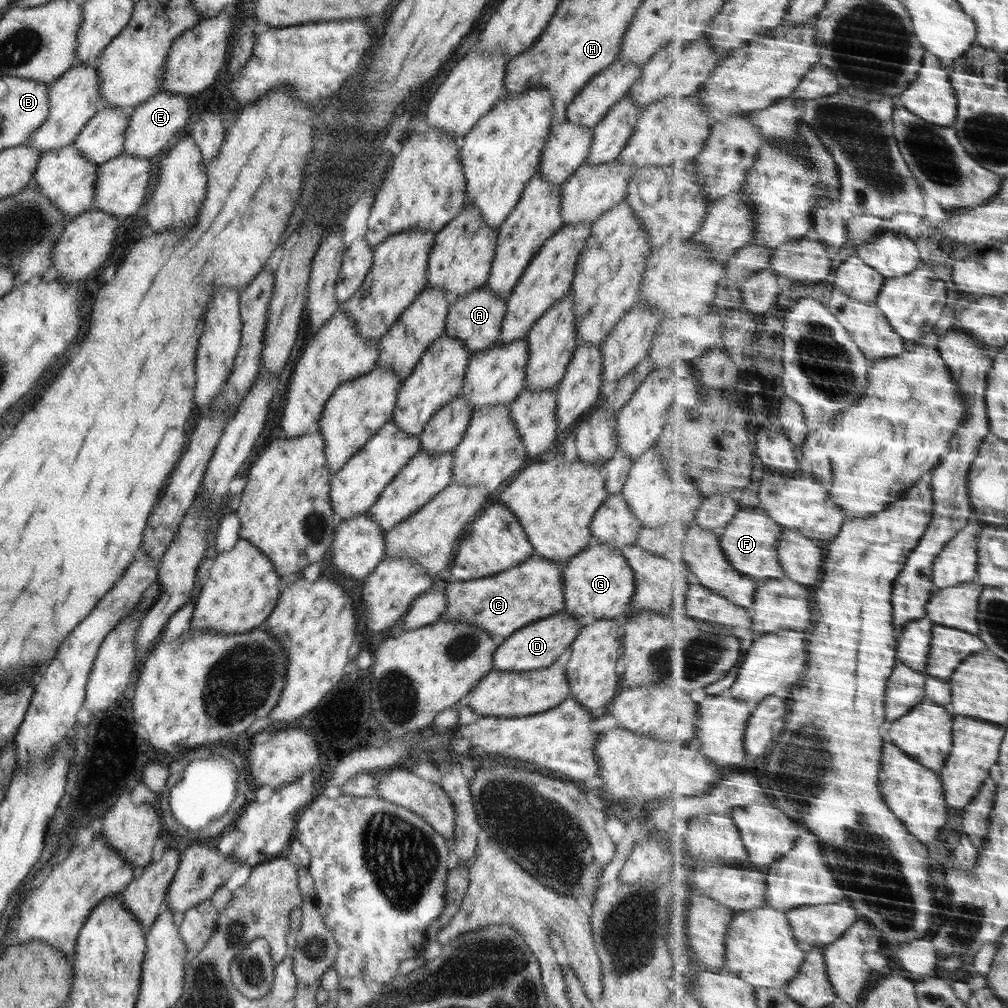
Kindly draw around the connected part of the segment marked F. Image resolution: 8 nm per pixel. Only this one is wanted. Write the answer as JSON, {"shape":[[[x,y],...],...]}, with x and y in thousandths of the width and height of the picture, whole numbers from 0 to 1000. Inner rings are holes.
{"shape":[[[757,504],[736,505],[728,518],[720,524],[720,528],[715,531],[716,543],[728,563],[745,571],[756,581],[764,574],[781,572],[779,563],[776,562],[773,544],[778,526],[780,523],[770,518]]]}

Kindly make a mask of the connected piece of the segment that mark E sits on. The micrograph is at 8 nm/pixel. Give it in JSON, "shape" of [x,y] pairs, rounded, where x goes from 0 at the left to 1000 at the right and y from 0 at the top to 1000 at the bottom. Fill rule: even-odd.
{"shape":[[[156,91],[145,101],[140,101],[138,105],[128,110],[123,152],[149,160],[153,155],[161,154],[188,126],[188,115],[191,112],[188,110],[187,96],[169,91]]]}

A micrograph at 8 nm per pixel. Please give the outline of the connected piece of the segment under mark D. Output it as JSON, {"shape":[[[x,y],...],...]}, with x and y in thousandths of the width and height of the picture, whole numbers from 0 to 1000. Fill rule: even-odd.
{"shape":[[[556,607],[512,624],[501,635],[494,636],[493,644],[489,649],[489,666],[516,668],[550,660],[560,645],[567,639],[580,617],[581,614],[570,613]]]}

